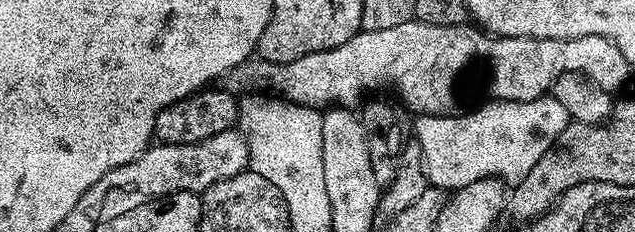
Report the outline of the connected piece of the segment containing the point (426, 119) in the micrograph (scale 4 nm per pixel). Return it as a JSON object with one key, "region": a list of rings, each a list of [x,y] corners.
{"region":[[[544,96],[528,102],[492,102],[458,114],[424,114],[414,123],[413,138],[421,144],[423,167],[428,183],[444,192],[454,192],[465,182],[497,178],[507,184],[525,180],[533,164],[549,152],[568,124],[565,107],[554,96]]]}

